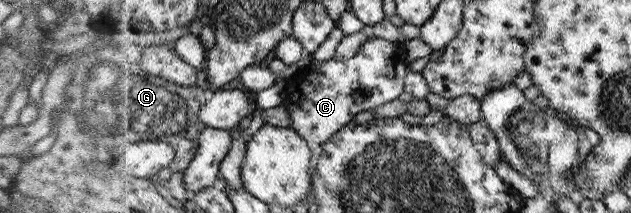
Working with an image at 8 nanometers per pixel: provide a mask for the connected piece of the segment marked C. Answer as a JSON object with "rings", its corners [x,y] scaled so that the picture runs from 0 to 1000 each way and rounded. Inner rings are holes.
{"rings":[[[585,178],[585,197],[575,211],[572,244],[550,286],[534,277],[506,296],[506,315],[493,338],[487,390],[480,399],[480,446],[471,493],[464,493],[464,587],[485,657],[499,662],[510,685],[528,653],[547,592],[556,582],[572,521],[585,521],[591,502],[626,479],[626,465],[639,437],[639,380],[645,371],[645,296],[642,268],[632,268],[629,202],[610,188],[610,178]]]}

